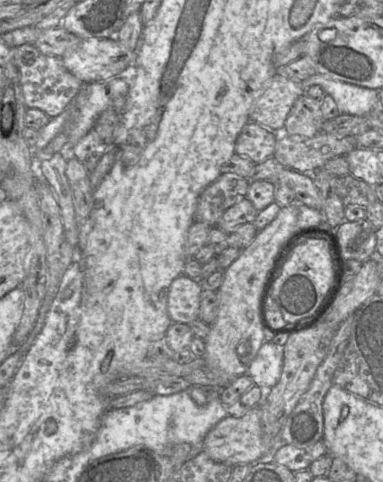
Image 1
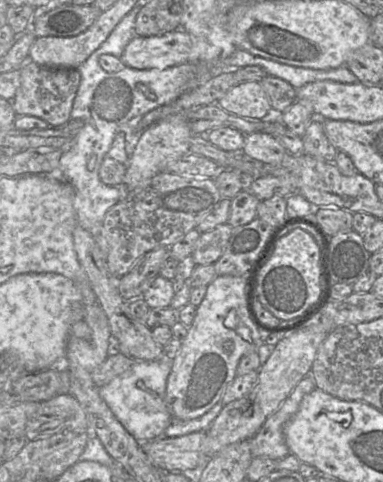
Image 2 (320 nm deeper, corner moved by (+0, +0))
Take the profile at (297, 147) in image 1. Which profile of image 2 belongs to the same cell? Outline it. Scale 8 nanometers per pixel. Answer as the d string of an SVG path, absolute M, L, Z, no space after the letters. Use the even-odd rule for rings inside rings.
M265 132L245 135L242 152L246 157L265 165L279 165L290 155L275 138Z

